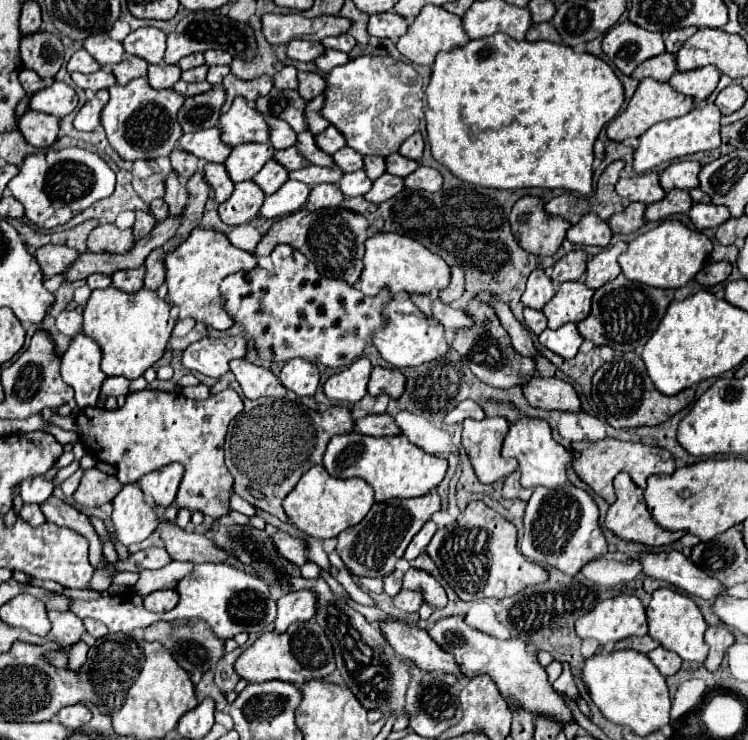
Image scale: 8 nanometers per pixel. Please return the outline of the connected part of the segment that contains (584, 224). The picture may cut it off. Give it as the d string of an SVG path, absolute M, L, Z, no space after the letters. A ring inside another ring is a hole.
M596 214L582 216L582 220L568 230L568 240L576 246L602 246L602 248L606 248L610 244L610 238L612 238L612 230Z

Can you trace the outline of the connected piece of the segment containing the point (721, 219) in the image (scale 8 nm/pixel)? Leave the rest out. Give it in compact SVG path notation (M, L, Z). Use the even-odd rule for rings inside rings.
M694 204L692 210L688 212L690 220L694 222L696 230L706 230L706 228L718 228L730 218L730 212L726 206L714 206L714 204Z

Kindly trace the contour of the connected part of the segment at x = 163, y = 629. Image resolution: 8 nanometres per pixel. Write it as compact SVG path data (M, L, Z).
M200 620L200 624L182 624L182 622L158 622L152 624L144 630L144 638L148 642L162 642L170 654L174 656L174 660L186 670L186 672L206 672L210 668L214 668L214 664L218 664L218 660L224 656L224 640L214 636L214 632L210 632L210 628L206 628L206 622Z

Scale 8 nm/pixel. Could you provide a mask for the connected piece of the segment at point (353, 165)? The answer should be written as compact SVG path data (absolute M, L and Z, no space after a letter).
M340 148L338 152L334 152L334 162L342 172L354 172L362 168L362 156L358 152L354 152L352 148Z

